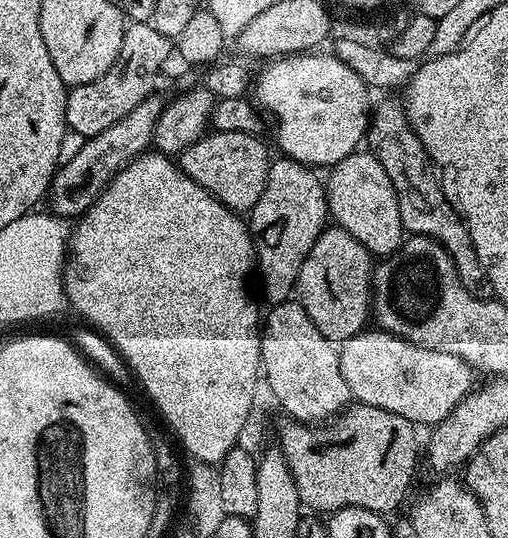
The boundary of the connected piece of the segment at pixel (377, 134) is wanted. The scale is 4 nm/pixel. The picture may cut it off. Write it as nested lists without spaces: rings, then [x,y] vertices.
[[[398,102],[383,103],[376,111],[374,108],[370,112],[365,143],[371,155],[381,161],[381,166],[393,185],[393,193],[397,193],[404,232],[424,235],[439,242],[451,254],[457,277],[461,277],[461,285],[471,295],[482,296],[489,284],[487,274],[483,272],[483,266],[477,257],[477,249],[473,249],[473,237],[469,237],[469,229],[445,197],[437,168]]]

